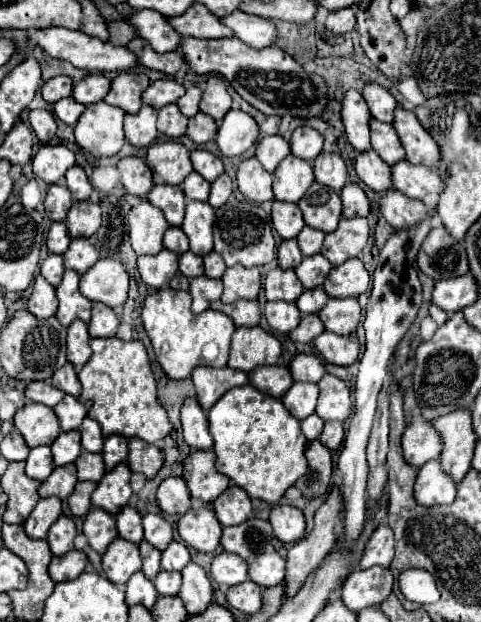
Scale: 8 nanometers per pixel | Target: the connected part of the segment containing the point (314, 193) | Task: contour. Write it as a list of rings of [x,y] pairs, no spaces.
[[[314,182],[308,188],[304,198],[298,202],[298,206],[304,214],[304,222],[324,232],[334,232],[342,216],[340,196],[328,186],[322,186],[318,182]]]

